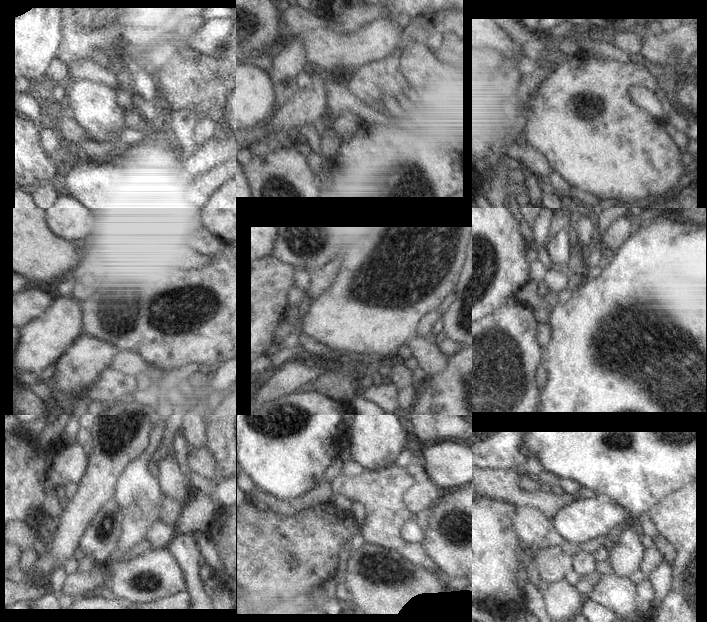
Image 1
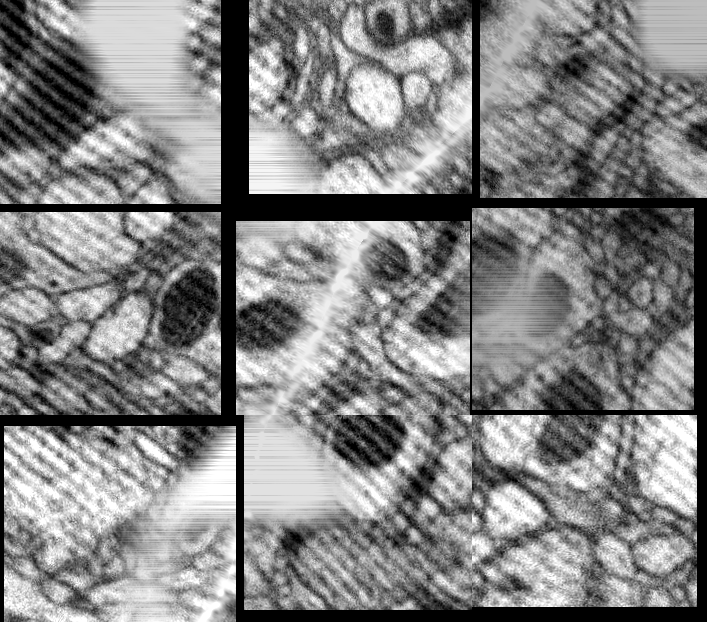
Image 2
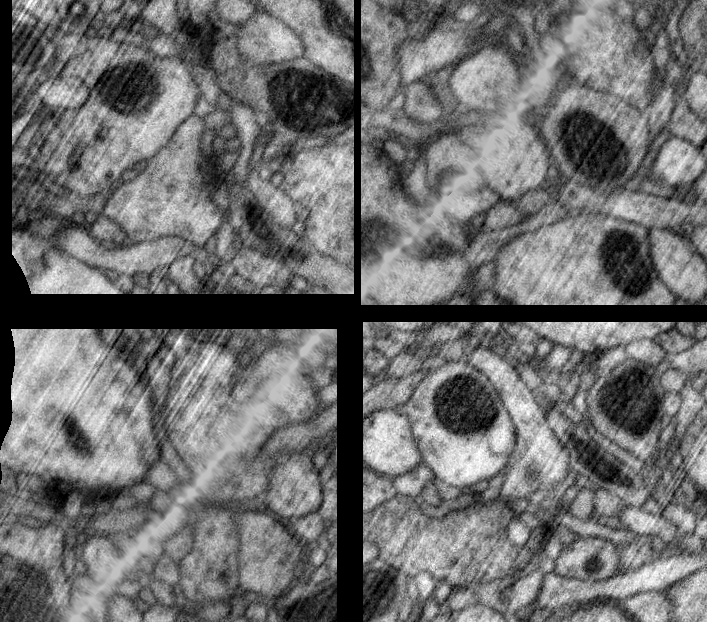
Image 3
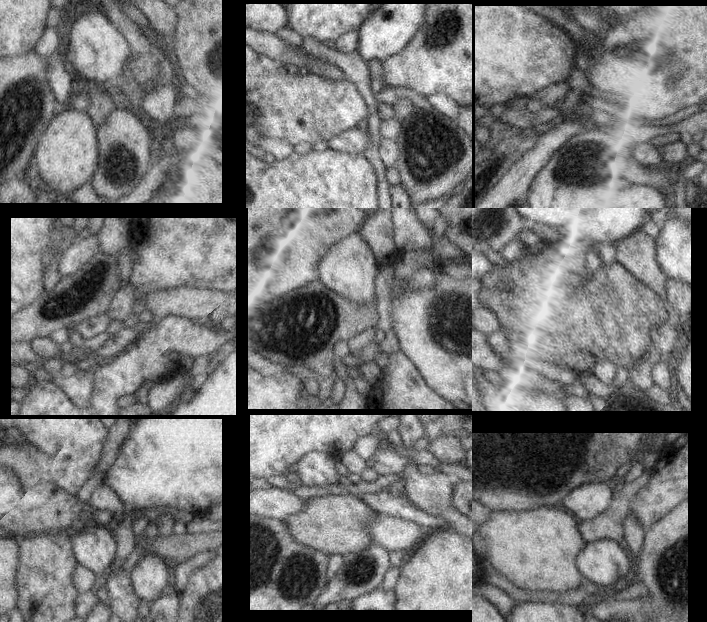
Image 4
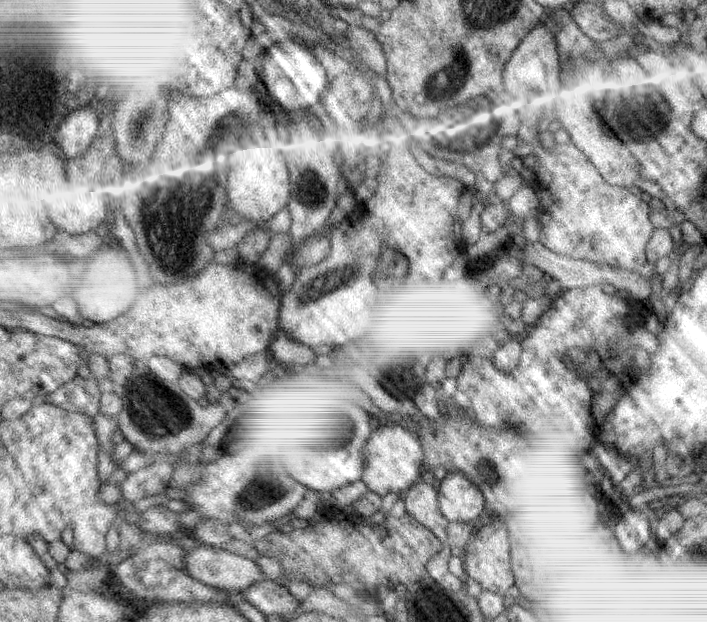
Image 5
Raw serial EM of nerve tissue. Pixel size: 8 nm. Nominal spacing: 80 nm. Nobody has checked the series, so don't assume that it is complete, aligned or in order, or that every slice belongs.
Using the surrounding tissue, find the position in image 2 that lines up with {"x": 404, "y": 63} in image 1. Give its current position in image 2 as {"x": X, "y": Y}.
{"x": 539, "y": 115}

